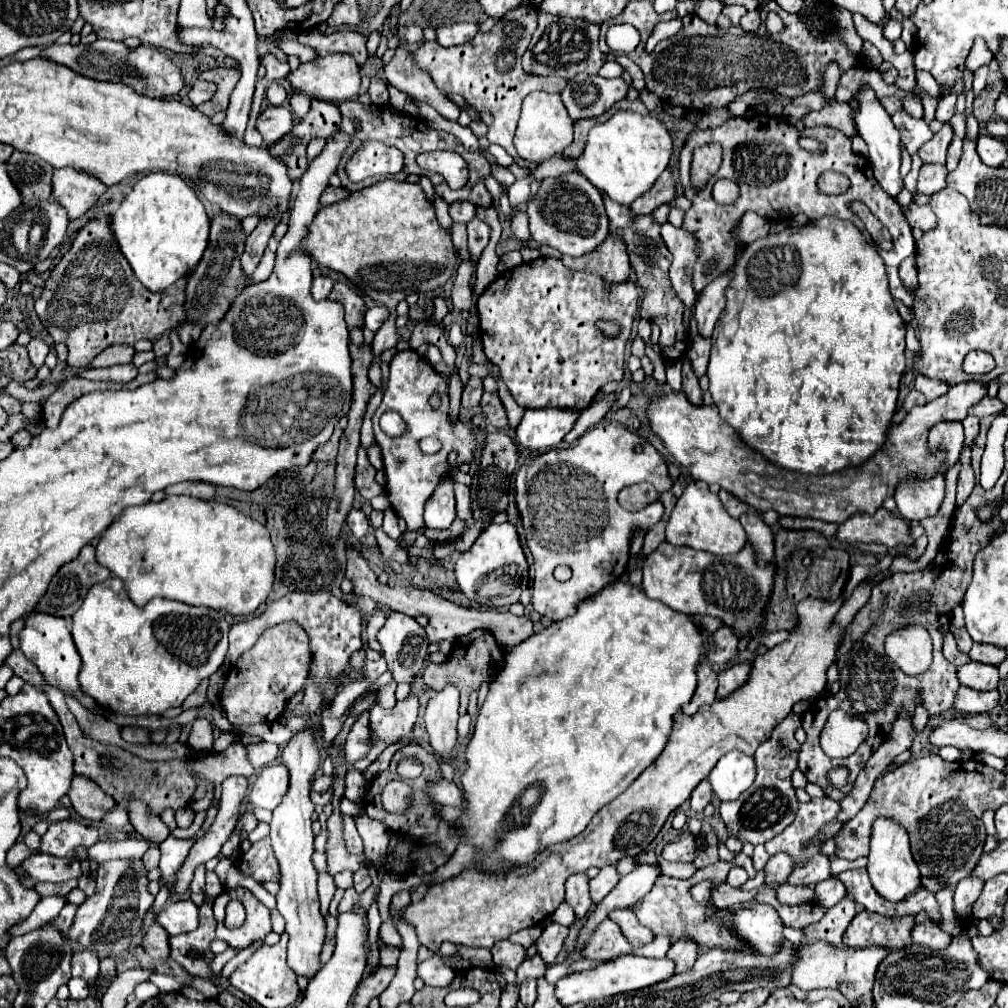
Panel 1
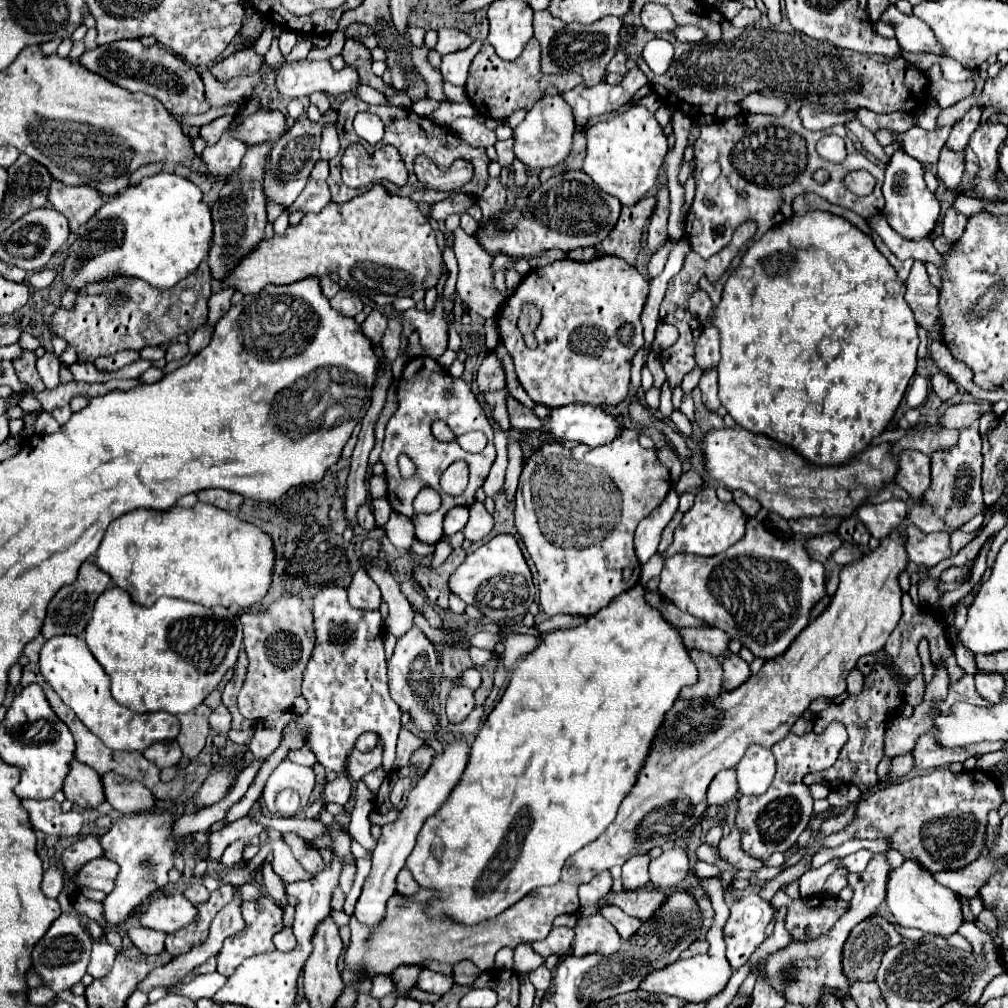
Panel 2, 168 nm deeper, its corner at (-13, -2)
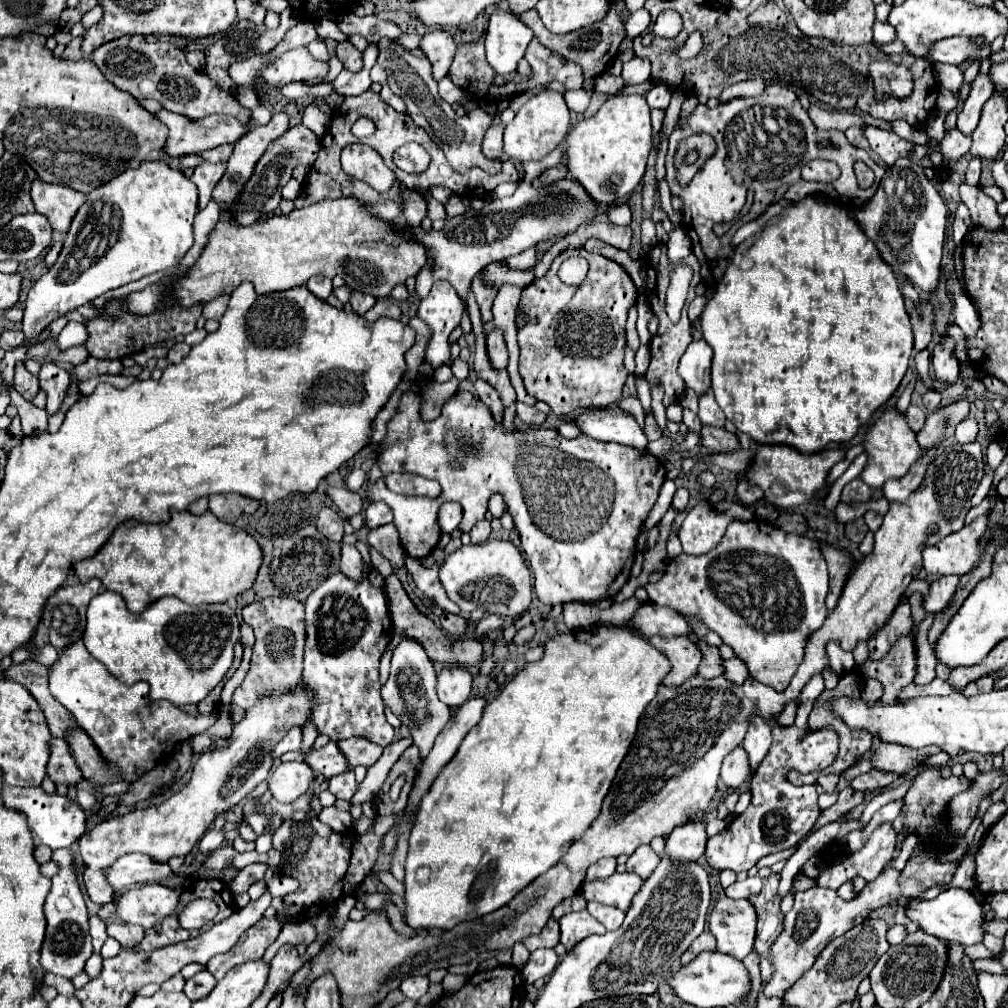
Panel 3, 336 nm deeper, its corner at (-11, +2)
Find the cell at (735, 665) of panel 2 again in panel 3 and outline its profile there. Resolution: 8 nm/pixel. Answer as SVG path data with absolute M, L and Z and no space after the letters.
M698 642L698 646L702 648L702 654L704 654L704 662L702 662L702 668L698 668L698 674L702 678L716 678L716 676L724 676L726 670L722 666L722 656L720 656L720 650L716 646L710 646L706 642Z

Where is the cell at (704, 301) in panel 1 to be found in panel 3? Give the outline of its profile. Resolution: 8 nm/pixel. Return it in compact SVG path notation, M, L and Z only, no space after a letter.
M694 340L678 366L678 372L688 388L694 388L698 394L704 394L710 388L710 368L712 368L712 348L706 340Z

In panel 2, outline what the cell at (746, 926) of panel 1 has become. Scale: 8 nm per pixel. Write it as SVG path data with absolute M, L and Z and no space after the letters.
M758 894L744 896L730 906L730 918L724 926L726 958L730 966L740 968L750 954L764 942L764 928L774 914L772 904Z

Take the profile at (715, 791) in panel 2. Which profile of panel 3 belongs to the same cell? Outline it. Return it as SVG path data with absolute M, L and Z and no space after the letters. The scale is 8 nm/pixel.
M738 746L734 752L730 752L730 756L726 756L726 760L722 762L722 770L720 770L720 780L728 786L728 788L740 788L746 778L750 774L750 768L746 768L746 752L742 746Z

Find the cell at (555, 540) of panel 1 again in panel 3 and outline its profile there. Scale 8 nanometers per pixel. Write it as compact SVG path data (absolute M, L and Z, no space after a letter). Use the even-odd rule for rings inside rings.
M408 390L400 398L400 406L394 418L386 424L386 436L380 442L382 452L378 456L378 466L382 470L382 478L376 484L368 484L366 488L368 500L382 500L392 508L394 524L400 532L400 542L406 554L412 558L424 558L436 548L436 542L439 542L442 535L437 516L444 502L454 500L462 504L464 518L460 530L470 532L470 528L484 518L490 494L502 492L504 502L514 518L514 526L520 534L522 550L526 552L534 570L534 592L542 604L556 606L574 600L600 602L622 590L634 564L636 538L666 478L664 466L650 452L634 450L624 444L604 444L582 434L568 440L552 428L506 432L502 426L494 424L490 410L466 390L450 396L434 422L424 422L420 418L422 402L424 398L420 390ZM392 472L432 478L440 482L442 494L438 498L394 494L386 488L384 482L384 476Z

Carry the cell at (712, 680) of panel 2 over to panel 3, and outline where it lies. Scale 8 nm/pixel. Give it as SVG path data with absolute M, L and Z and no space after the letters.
M652 636L650 642L654 646L660 648L660 652L664 652L670 662L672 662L672 670L670 674L664 678L664 686L668 688L676 688L680 684L684 684L686 680L690 680L692 676L698 674L698 666L702 664L702 652L698 648L698 644L692 638L664 638L664 636Z

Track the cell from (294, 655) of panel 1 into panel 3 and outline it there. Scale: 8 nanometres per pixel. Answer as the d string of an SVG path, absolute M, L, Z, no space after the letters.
M270 596L258 602L252 602L248 606L242 608L242 620L246 624L252 626L254 634L256 634L256 644L252 650L252 660L250 660L250 670L244 678L244 682L236 688L232 702L238 704L240 708L248 710L254 704L258 704L258 700L262 700L264 696L282 696L284 692L292 692L302 678L302 660L304 660L304 640L306 640L306 628L304 628L304 604L296 598L290 596Z

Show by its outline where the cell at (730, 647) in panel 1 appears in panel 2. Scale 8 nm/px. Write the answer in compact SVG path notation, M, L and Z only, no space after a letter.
M698 626L698 628L678 628L682 644L688 648L696 648L702 652L708 652L712 656L724 656L728 648L728 636L710 626Z

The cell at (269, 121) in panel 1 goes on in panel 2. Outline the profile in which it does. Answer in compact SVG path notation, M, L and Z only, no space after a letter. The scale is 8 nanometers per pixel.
M272 110L272 112L256 112L240 120L240 128L236 128L236 136L244 140L244 144L252 146L266 140L278 140L286 132L288 124L286 118Z

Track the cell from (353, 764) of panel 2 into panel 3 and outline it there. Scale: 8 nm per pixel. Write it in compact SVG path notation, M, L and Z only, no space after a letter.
M328 742L324 748L320 748L312 754L306 754L304 760L310 764L310 768L318 770L326 778L338 776L350 768L346 762L346 756L342 754L342 750L338 748L336 742Z

